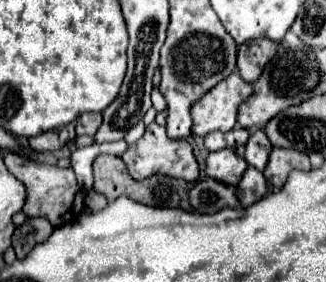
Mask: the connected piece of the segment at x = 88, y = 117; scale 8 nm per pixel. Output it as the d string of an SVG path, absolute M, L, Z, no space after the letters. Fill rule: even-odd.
M84 113L76 121L76 135L94 135L102 125L100 113Z

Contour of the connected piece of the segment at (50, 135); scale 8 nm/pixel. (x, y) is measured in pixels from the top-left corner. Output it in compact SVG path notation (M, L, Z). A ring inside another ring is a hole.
M52 129L52 131L46 131L42 135L36 135L30 139L30 147L34 151L54 151L60 147L60 137L58 137L58 129Z

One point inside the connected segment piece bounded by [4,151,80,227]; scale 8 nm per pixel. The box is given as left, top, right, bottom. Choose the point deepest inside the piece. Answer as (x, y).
(51, 191)

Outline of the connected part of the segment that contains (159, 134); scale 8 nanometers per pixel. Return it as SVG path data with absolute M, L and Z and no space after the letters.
M150 123L146 127L146 133L142 135L142 139L128 147L128 151L122 155L122 161L126 163L126 167L134 179L146 179L152 175L168 175L168 177L184 179L184 181L196 181L198 179L198 161L192 153L190 143L186 139L184 141L172 141L166 135L166 129L160 127L158 123Z

